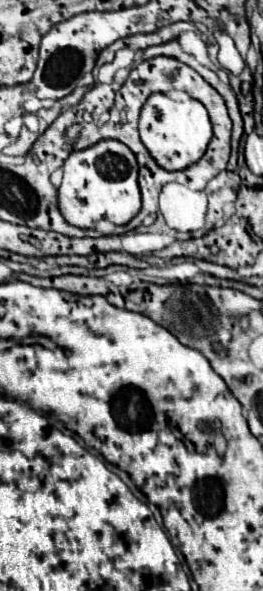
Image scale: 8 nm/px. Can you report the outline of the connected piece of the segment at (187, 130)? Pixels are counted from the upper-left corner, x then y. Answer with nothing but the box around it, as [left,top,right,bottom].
[139,93,213,171]

